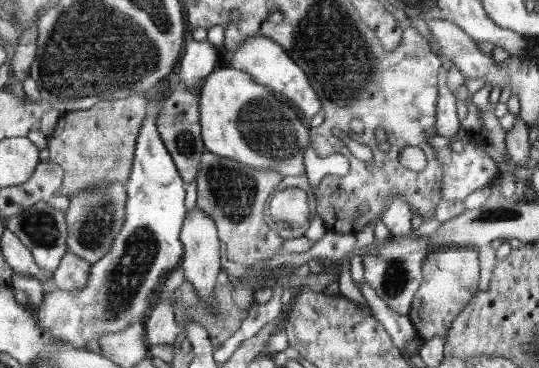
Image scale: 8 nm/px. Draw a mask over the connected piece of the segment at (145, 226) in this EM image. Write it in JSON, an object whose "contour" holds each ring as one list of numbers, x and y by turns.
{"contour":[[160,102,148,104,148,116,142,122,134,162,130,176,126,180,126,220,120,236,112,242,112,250,90,268,88,286,62,292,44,292,42,302,34,308,36,318,40,318,40,330,44,330,56,342,68,342,70,346,86,350,86,342,98,342,100,336,120,332,132,324,142,324,150,308,150,296,156,294,160,280,166,278,182,254,184,244,178,242,178,230,184,218,184,180,178,176,178,168,168,152,166,144,160,140,158,120]]}

